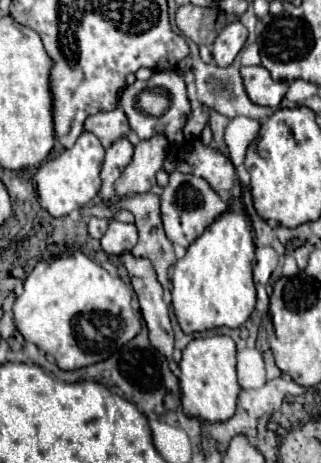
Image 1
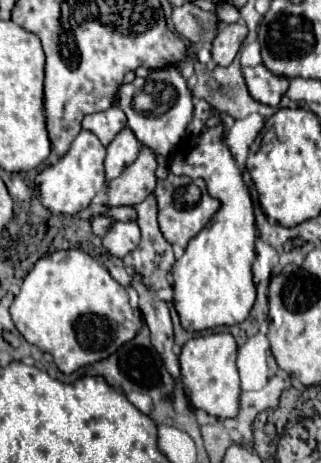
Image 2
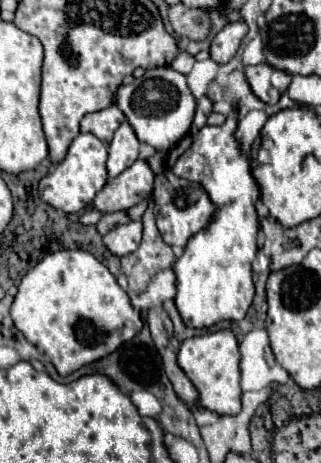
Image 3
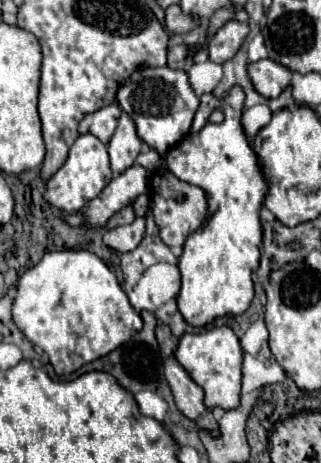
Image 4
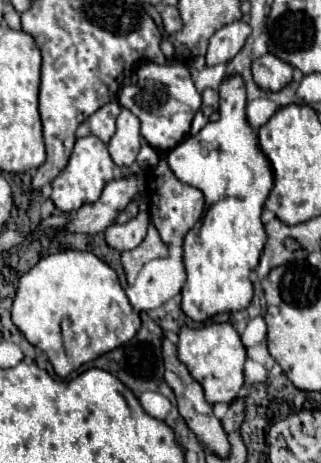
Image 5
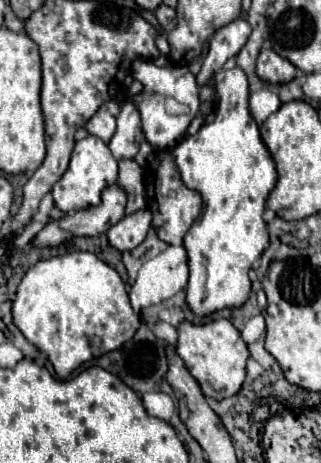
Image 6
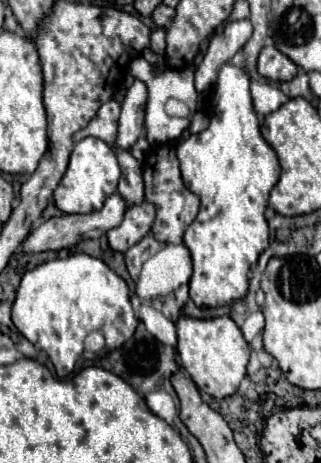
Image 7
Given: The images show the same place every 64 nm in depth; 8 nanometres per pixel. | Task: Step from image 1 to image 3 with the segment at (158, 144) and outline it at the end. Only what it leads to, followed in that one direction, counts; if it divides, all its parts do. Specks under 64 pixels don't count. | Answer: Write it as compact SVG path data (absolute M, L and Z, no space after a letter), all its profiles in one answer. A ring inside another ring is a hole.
M138 158L128 170L124 170L114 180L108 180L106 186L96 194L94 208L108 214L118 210L128 210L142 200L148 200L154 188L154 172L148 160Z

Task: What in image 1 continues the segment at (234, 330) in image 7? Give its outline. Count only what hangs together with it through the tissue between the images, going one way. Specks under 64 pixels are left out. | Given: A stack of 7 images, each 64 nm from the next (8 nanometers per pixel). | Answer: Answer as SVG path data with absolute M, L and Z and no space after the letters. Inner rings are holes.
M206 336L192 340L180 360L180 400L184 414L202 422L226 422L236 412L240 384L236 380L236 346L230 336Z

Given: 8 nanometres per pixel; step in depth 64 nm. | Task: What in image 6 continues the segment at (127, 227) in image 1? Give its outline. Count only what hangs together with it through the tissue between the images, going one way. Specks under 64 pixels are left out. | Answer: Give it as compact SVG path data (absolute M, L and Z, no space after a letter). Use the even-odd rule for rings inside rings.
M142 208L126 218L122 218L118 224L114 224L110 230L108 230L108 240L110 244L120 250L120 252L126 252L126 250L132 250L136 248L144 236L148 234L148 228L150 228L150 222L152 222L152 214L148 208Z

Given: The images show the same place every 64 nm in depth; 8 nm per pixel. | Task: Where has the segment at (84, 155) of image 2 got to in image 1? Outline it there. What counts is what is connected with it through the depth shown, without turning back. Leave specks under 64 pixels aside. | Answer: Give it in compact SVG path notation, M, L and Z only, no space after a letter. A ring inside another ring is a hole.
M82 132L82 136L76 140L72 148L66 148L62 150L60 156L46 160L34 174L40 206L52 216L66 216L72 210L78 210L80 206L90 202L100 188L102 162L104 162L104 148L100 140L92 132Z

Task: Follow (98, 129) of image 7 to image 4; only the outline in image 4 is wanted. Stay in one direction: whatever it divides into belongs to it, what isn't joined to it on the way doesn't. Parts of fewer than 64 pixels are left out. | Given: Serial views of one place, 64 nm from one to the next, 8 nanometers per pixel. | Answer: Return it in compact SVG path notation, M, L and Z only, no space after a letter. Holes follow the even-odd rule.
M118 104L104 106L104 108L100 108L100 110L84 116L82 122L80 122L78 132L80 132L80 134L90 132L90 134L94 134L102 144L108 144L108 140L112 138L112 132L116 130L116 124L118 124L118 120L120 120L120 114L122 114L122 110L120 110Z

